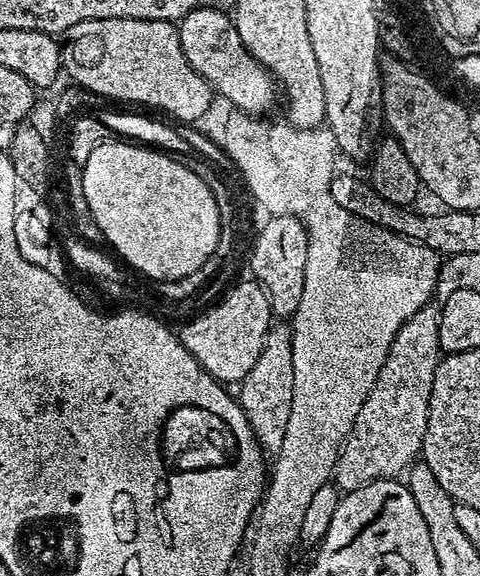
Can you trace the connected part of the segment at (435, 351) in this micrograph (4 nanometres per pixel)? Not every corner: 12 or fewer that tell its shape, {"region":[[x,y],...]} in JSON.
{"region":[[438,311],[393,338],[332,480],[350,493],[417,461],[442,354]]}

